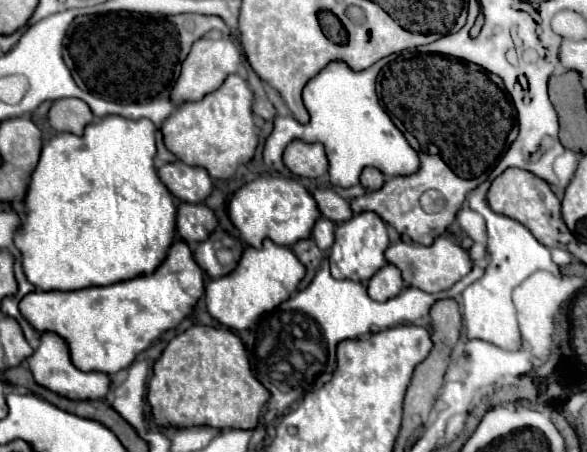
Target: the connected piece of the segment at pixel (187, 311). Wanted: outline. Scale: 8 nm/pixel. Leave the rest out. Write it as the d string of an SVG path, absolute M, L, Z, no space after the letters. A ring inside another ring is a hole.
M175 241L167 251L165 261L151 275L139 275L107 287L87 287L79 291L33 291L19 301L19 311L31 323L31 327L35 327L35 331L53 331L65 339L71 351L71 363L75 363L75 367L81 371L101 371L113 375L127 369L135 357L143 353L161 333L177 327L185 317L189 317L201 295L203 271L195 263L187 243Z

